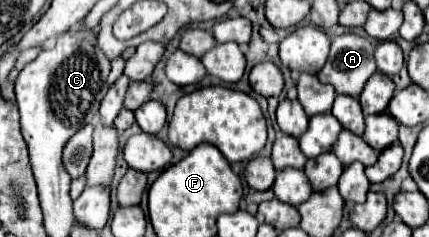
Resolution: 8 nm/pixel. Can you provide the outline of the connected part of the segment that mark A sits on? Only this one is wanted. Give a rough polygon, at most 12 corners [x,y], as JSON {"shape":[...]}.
{"shape":[[358,34],[332,38],[318,80],[358,98],[376,72],[374,44]]}

